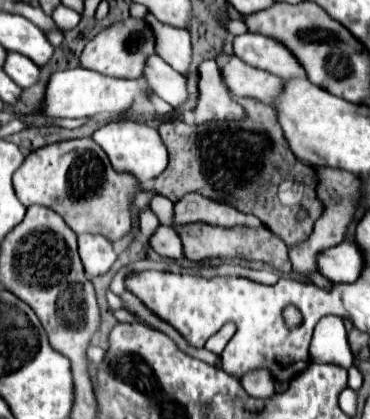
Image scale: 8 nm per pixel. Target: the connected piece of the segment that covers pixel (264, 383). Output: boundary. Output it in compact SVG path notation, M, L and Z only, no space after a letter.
M254 369L242 377L242 387L252 397L270 397L274 393L274 377L268 369Z

